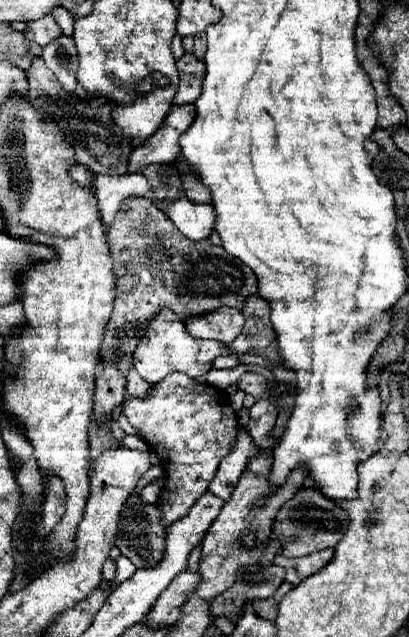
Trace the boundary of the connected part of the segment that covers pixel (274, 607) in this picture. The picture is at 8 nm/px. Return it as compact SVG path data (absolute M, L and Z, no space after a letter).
M282 583L282 585L278 587L278 591L276 591L272 597L252 601L254 613L256 613L258 617L262 617L262 619L270 619L270 621L274 621L274 619L276 619L276 613L278 613L278 603L282 601L282 597L284 597L290 589L292 589L292 585Z

